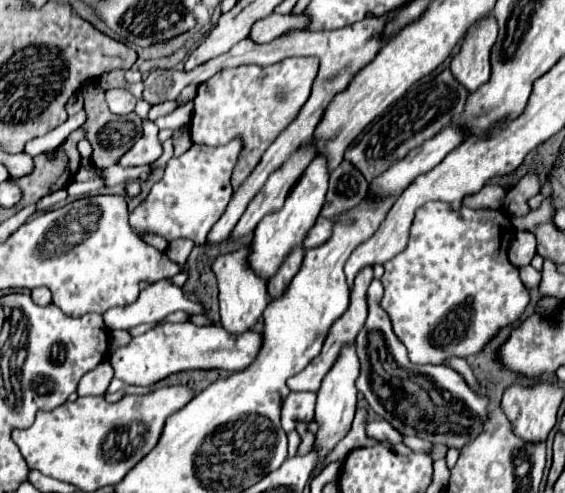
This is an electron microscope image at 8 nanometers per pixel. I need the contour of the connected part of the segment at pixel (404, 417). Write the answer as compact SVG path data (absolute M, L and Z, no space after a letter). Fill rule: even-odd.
M372 280L368 288L368 310L370 310L368 320L356 340L356 350L362 364L360 376L356 380L358 390L368 400L370 408L376 414L380 414L384 420L388 420L394 428L398 428L402 434L418 436L432 444L444 444L446 448L462 450L470 440L474 440L482 432L482 424L488 420L490 396L474 392L466 384L466 380L446 364L412 364L406 356L404 344L394 336L390 316L386 316L386 312L382 312L380 308L382 294L384 290L380 280ZM386 362L394 362L404 370L428 374L430 376L428 386L406 388L404 384L402 388L386 388L386 384L392 386Z

